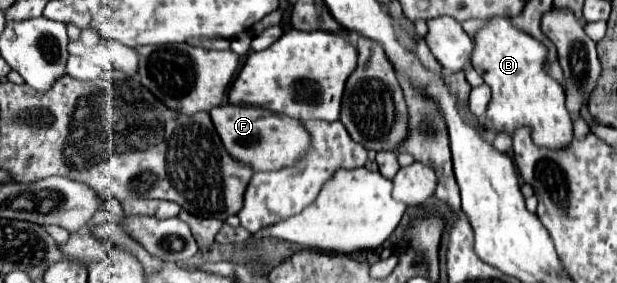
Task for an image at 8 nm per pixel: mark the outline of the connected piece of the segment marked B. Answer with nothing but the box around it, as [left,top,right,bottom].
[471,16,573,150]

